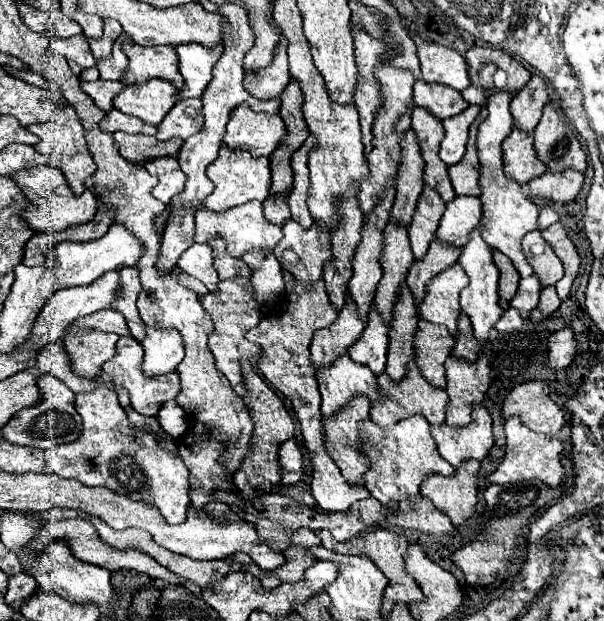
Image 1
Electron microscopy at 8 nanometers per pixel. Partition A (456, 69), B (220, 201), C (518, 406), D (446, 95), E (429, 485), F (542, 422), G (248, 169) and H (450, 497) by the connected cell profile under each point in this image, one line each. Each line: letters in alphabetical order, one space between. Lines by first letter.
A
B G
C F
D
E H

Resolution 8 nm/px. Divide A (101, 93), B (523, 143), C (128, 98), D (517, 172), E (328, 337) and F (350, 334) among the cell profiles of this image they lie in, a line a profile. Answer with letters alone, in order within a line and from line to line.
A
B D
C
E F

